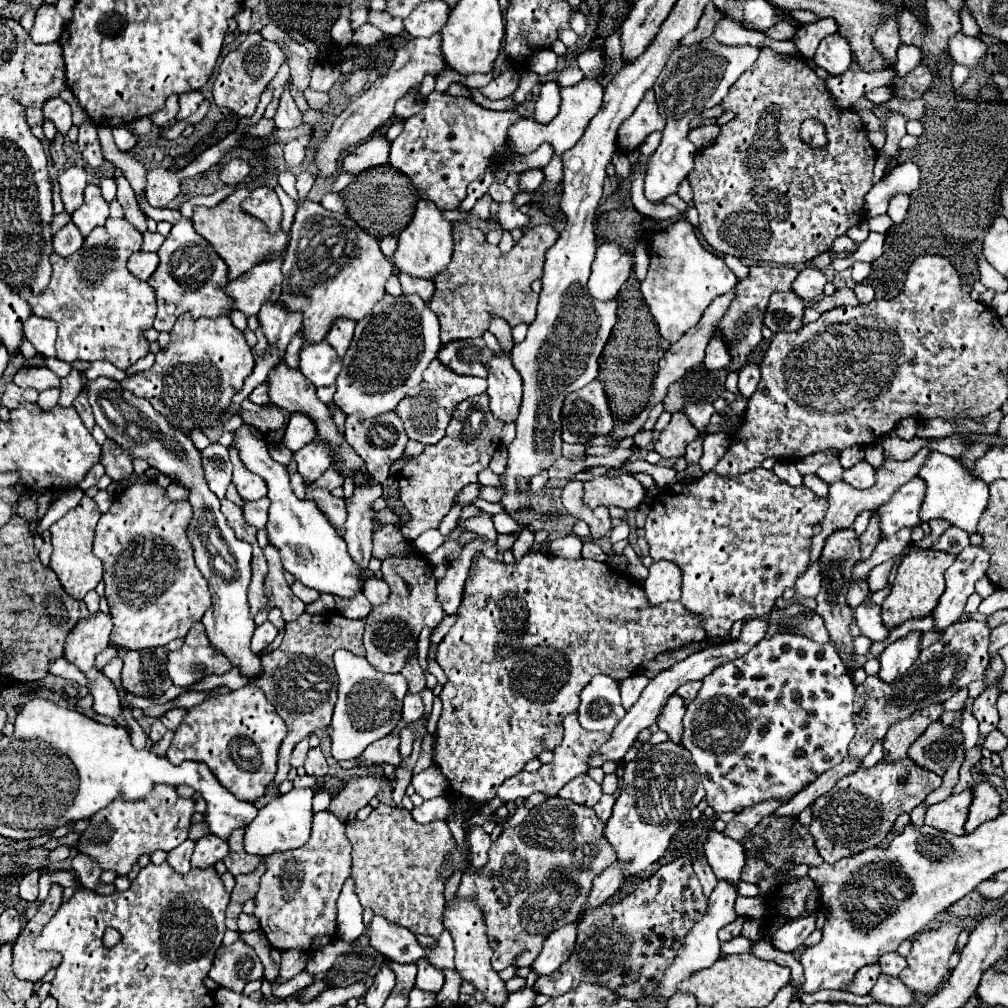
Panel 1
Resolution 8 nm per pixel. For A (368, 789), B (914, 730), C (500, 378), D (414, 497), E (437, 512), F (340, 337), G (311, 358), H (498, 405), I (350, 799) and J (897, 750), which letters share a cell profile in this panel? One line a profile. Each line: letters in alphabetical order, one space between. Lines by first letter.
A I
B J
C H
D E
F
G

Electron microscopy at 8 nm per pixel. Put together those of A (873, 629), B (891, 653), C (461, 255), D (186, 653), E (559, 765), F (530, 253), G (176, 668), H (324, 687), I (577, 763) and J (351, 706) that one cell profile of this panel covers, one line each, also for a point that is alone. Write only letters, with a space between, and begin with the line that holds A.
A
B
C F
D G
E I
H
J

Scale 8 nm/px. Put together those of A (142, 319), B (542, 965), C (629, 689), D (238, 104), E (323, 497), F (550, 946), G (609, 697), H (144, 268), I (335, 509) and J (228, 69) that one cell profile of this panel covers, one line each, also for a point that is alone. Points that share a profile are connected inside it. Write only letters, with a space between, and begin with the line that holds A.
A
B F
C
D J
E I
G
H

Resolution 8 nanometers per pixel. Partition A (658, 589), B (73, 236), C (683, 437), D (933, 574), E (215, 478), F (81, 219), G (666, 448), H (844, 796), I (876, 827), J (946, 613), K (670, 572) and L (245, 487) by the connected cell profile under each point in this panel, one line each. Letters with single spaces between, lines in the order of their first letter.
A K
B
C G
D
E
F
H I
J
L

